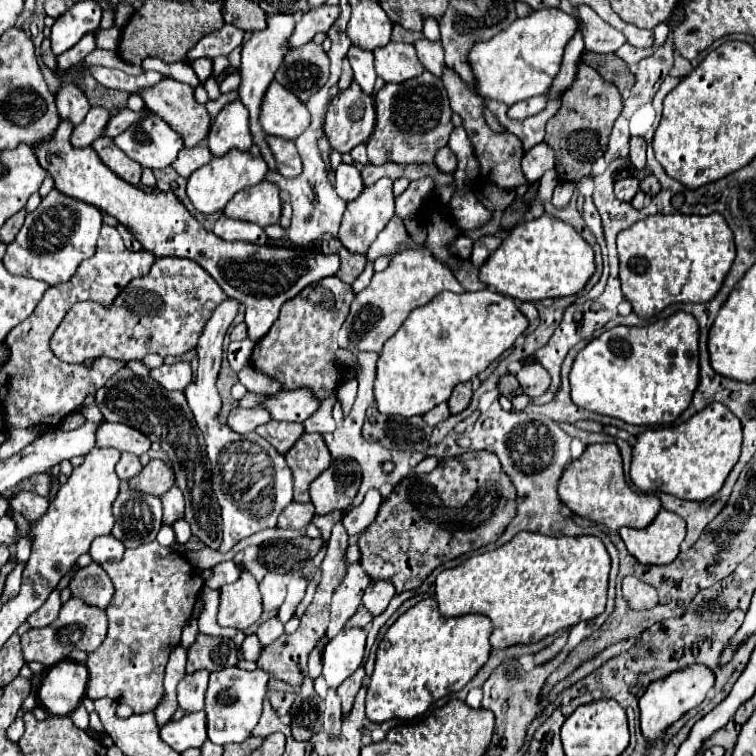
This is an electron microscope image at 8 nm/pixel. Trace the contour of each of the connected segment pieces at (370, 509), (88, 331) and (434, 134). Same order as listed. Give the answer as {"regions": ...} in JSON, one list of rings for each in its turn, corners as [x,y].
{"regions":[[[[370,489],[364,497],[364,501],[358,505],[358,507],[352,507],[346,515],[344,515],[344,529],[350,537],[356,537],[360,535],[362,531],[366,531],[366,527],[374,521],[378,509],[380,509],[380,503],[382,503],[382,495],[380,491],[374,491]]],[[[158,257],[150,273],[128,283],[108,311],[92,301],[76,303],[54,331],[50,347],[66,363],[84,363],[102,355],[122,361],[142,359],[148,353],[184,355],[196,347],[214,307],[224,299],[224,291],[198,263]]],[[[424,71],[422,75],[406,83],[386,83],[374,95],[376,107],[376,127],[368,139],[368,159],[372,165],[382,165],[386,161],[394,163],[432,163],[440,147],[448,143],[452,121],[452,109],[448,105],[448,95],[442,85],[442,79]]]]}

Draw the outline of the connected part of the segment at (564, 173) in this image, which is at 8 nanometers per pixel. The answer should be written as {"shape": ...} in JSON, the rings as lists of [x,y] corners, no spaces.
{"shape":[[[580,63],[578,77],[562,97],[562,107],[546,123],[546,143],[556,151],[556,173],[560,181],[580,181],[590,175],[592,165],[606,153],[614,121],[622,111],[622,97],[616,85],[604,81],[596,69]]]}

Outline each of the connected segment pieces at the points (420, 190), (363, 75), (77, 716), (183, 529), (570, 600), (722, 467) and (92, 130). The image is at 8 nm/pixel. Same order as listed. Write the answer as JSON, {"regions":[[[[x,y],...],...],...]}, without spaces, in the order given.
{"regions":[[[[430,177],[412,181],[410,187],[396,197],[396,215],[406,219],[420,209],[424,197],[434,189],[434,182]]],[[[352,45],[348,51],[348,61],[350,61],[352,71],[354,71],[354,81],[360,85],[360,89],[366,95],[372,95],[374,81],[376,81],[372,51],[362,51],[362,49]]],[[[78,705],[72,713],[70,713],[72,723],[76,723],[76,727],[80,729],[88,729],[88,711],[84,709],[84,705]]],[[[180,519],[180,521],[176,521],[176,525],[172,525],[172,527],[174,527],[174,533],[176,533],[176,543],[184,545],[184,543],[190,539],[190,525],[188,525],[184,519]]],[[[518,533],[510,543],[474,555],[436,577],[436,601],[444,617],[480,613],[494,625],[492,649],[538,643],[560,629],[594,619],[606,607],[610,555],[598,537],[546,537]]],[[[712,403],[682,425],[658,427],[658,429],[648,429],[640,433],[638,443],[634,445],[634,451],[632,451],[630,479],[634,487],[638,487],[640,491],[662,491],[686,501],[706,501],[712,495],[716,495],[718,489],[724,485],[728,473],[732,471],[732,467],[740,457],[740,445],[742,445],[740,421],[722,403]]],[[[90,107],[86,119],[74,127],[72,131],[72,145],[74,147],[88,147],[94,139],[98,137],[104,137],[104,127],[108,125],[108,119],[110,119],[110,111],[104,109],[104,107]]]]}

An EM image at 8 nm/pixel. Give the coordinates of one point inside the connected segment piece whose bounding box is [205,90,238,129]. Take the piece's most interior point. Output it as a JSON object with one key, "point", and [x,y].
{"point":[214,107]}

